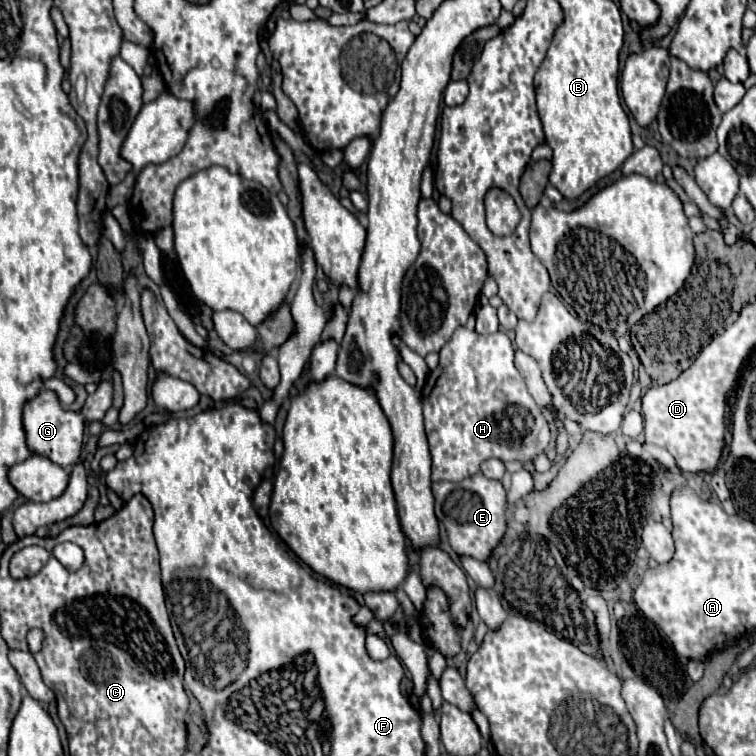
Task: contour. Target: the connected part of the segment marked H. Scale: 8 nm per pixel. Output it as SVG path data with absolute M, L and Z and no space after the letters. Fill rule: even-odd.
M459 326L443 346L441 362L423 388L423 418L433 458L433 482L461 482L477 474L481 462L489 458L527 464L549 446L549 424L513 364L513 352L505 332L481 336L465 326ZM523 412L533 418L529 432L525 430Z

